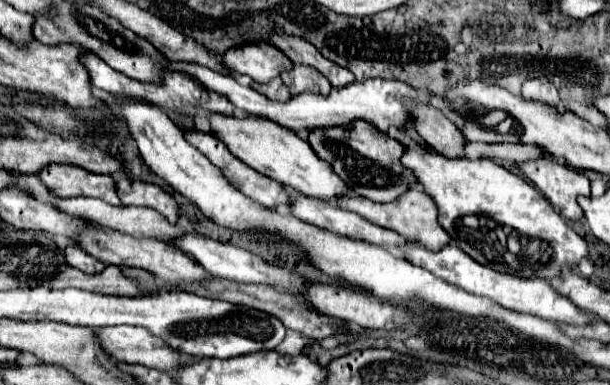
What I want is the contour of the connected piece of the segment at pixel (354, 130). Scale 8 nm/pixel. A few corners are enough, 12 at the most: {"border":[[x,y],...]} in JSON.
{"border":[[368,121],[306,141],[352,195],[388,203],[416,185],[404,147]]}

